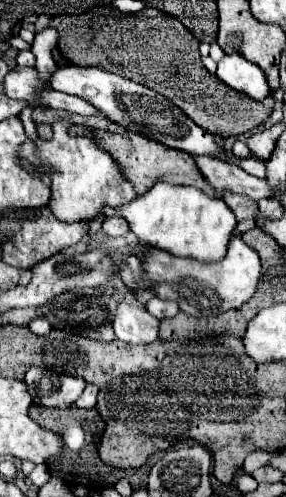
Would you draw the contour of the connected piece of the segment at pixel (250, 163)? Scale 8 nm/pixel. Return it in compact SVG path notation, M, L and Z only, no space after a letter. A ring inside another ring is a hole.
M227 154L226 161L231 164L235 164L242 170L246 170L248 174L254 174L254 176L260 176L260 178L266 178L266 164L258 158L246 158L246 160L240 160L236 162L235 159Z

